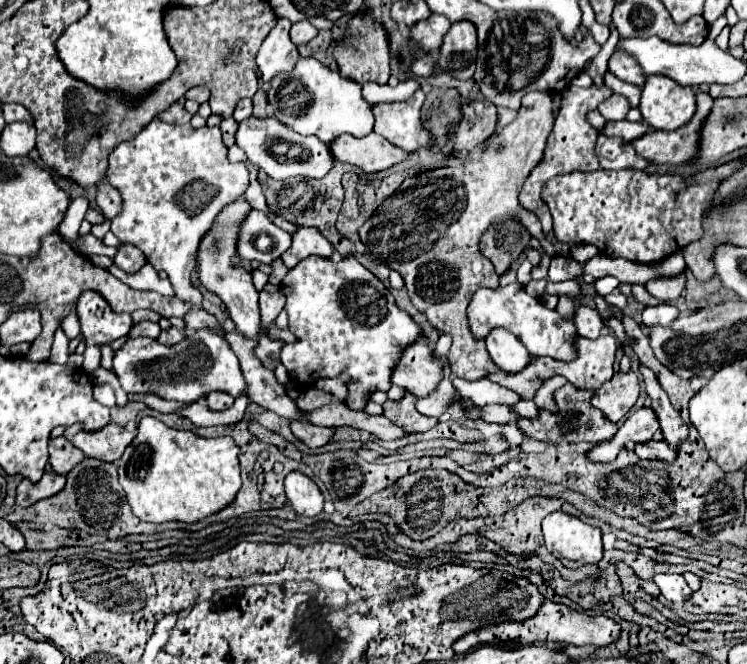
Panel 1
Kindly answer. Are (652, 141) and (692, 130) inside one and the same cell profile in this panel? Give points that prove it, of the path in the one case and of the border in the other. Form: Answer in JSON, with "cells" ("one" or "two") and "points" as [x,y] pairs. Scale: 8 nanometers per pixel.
{"cells":"one","points":[[680,143]]}

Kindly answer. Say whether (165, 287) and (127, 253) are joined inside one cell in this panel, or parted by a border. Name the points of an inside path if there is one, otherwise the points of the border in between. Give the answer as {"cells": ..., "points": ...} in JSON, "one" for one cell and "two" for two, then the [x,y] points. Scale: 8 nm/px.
{"cells":"two","points":[[114,265],[117,265],[126,273],[134,274],[139,272],[147,263]]}

